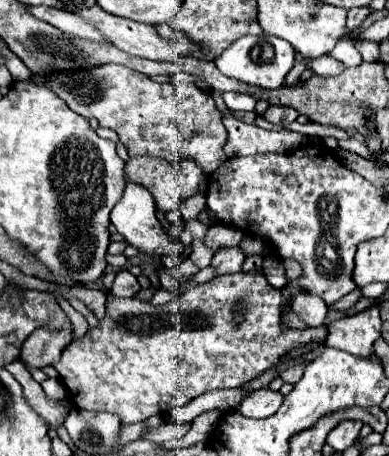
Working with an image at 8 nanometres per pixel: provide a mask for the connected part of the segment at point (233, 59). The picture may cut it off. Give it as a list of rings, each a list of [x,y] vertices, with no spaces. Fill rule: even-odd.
[[[270,34],[244,36],[244,38],[238,38],[236,42],[232,42],[214,64],[218,66],[218,70],[222,70],[222,74],[226,74],[234,80],[240,80],[240,82],[246,82],[246,84],[252,84],[258,88],[274,90],[274,88],[282,86],[286,74],[292,70],[294,50],[286,40],[274,38]]]

